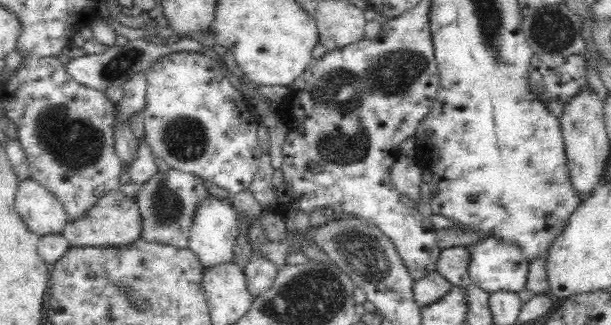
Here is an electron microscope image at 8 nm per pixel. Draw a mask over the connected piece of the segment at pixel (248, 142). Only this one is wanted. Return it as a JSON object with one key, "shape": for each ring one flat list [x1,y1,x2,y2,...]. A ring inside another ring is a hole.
{"shape":[[172,52,160,57,158,61,154,62,154,64,145,71,147,80,147,94,145,97,145,107,142,111,144,115,145,139,150,145,153,154,160,156,160,158,162,158,166,164,169,164,170,167,176,170,194,173,195,175,202,177,210,184,227,188,230,195,240,192,241,190,246,190,249,187,250,182,252,182,255,172,259,167,261,157,263,156,263,152,261,151,257,139,258,121,251,117,251,113,248,112,248,110,244,109,248,103,242,100,243,97,241,94,232,88,230,80,225,76,224,71,219,67,217,61,200,52]]}

